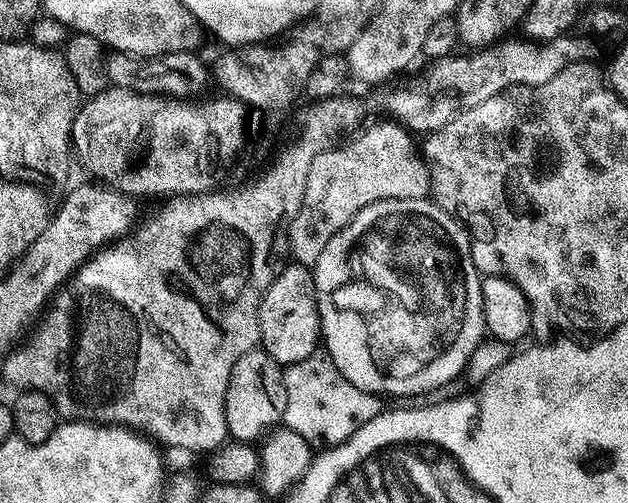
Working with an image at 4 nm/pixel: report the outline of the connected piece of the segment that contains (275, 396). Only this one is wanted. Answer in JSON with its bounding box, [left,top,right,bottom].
[224,347,286,442]

